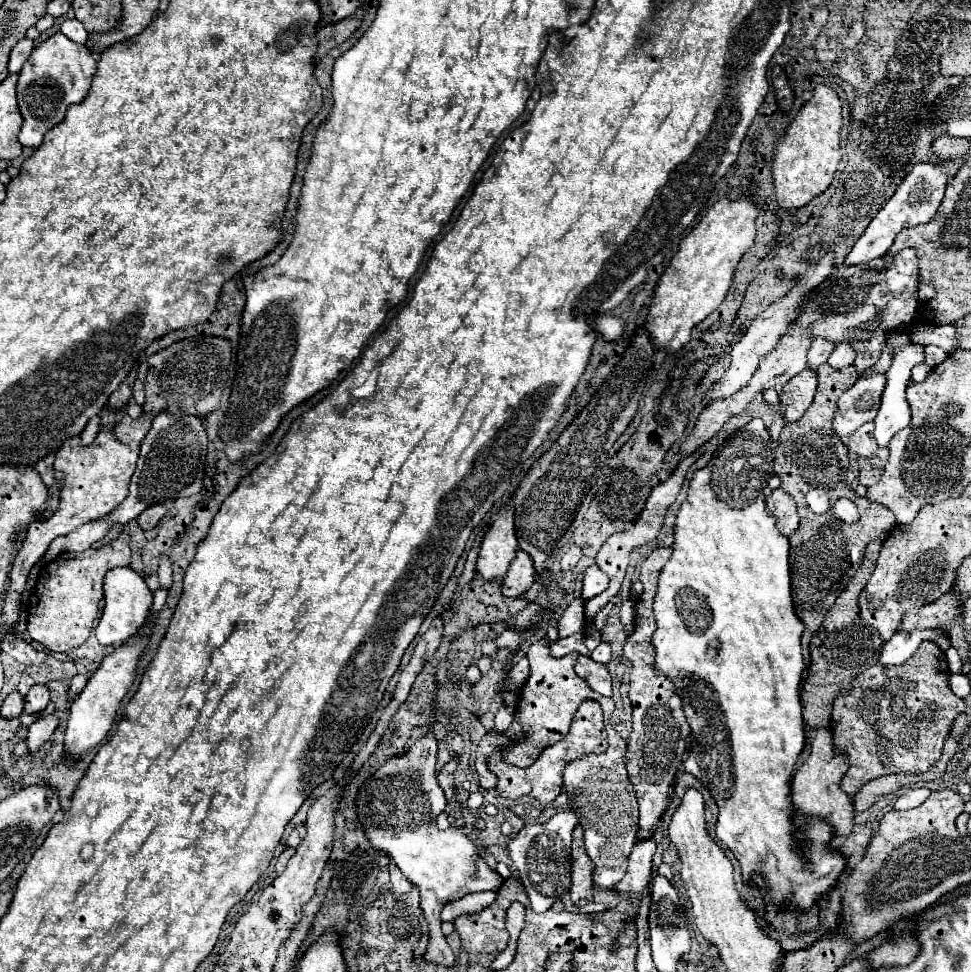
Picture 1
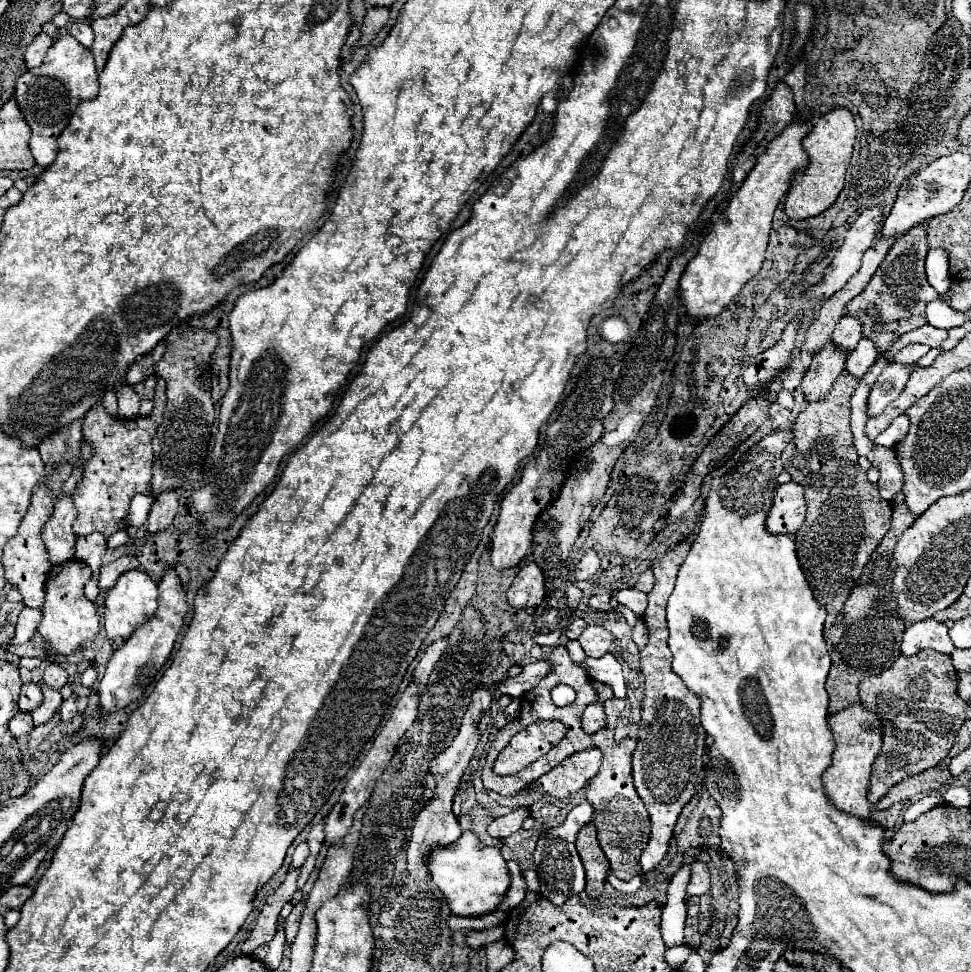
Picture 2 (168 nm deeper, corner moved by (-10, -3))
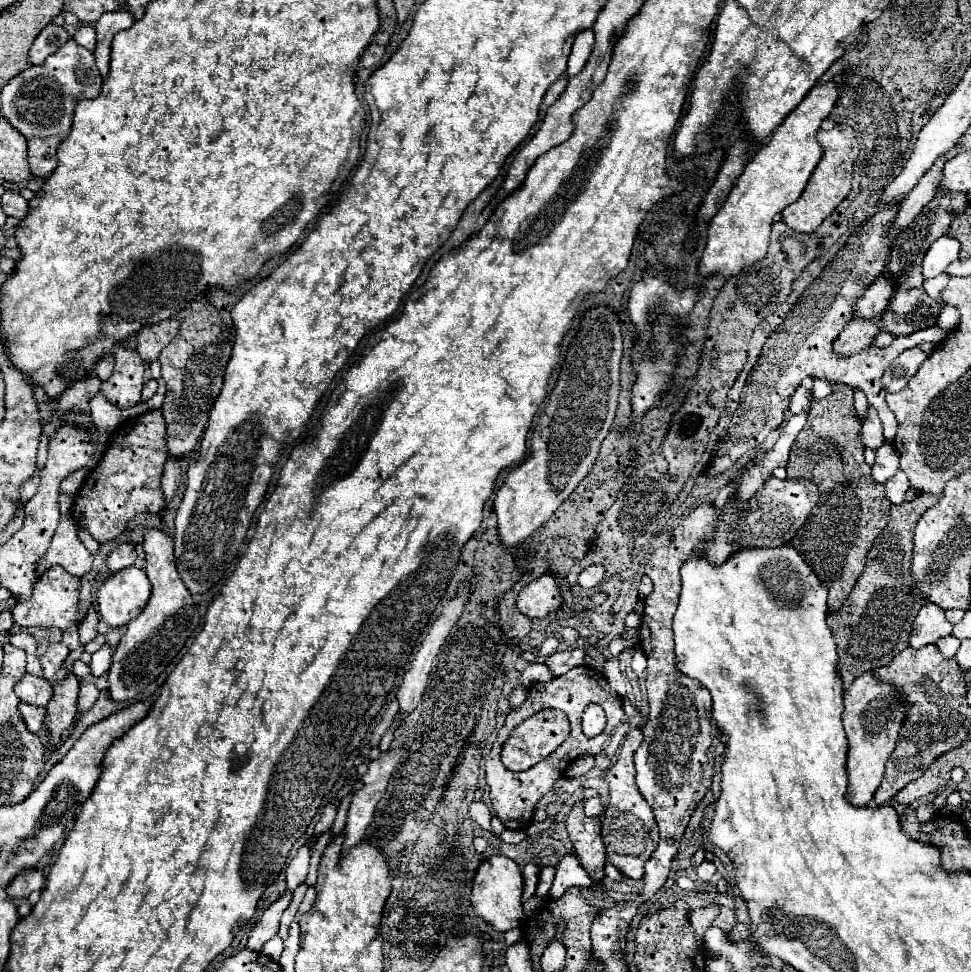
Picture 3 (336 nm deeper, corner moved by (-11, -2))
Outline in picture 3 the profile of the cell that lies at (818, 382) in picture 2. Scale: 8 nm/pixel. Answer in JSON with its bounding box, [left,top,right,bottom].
[835,319,881,355]

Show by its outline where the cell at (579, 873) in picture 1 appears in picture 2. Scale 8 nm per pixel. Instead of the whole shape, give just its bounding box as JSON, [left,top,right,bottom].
[576,822,610,900]

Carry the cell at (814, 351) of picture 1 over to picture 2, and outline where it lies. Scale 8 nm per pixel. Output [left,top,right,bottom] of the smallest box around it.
[832,316,862,352]

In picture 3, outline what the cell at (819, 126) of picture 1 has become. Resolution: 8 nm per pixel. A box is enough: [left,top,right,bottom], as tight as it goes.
[783,125,859,233]

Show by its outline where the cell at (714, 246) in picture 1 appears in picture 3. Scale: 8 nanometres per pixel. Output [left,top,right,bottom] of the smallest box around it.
[699,81,839,275]

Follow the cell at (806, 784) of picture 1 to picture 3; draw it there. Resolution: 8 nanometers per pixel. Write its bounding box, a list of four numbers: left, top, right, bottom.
[843,671,909,807]

